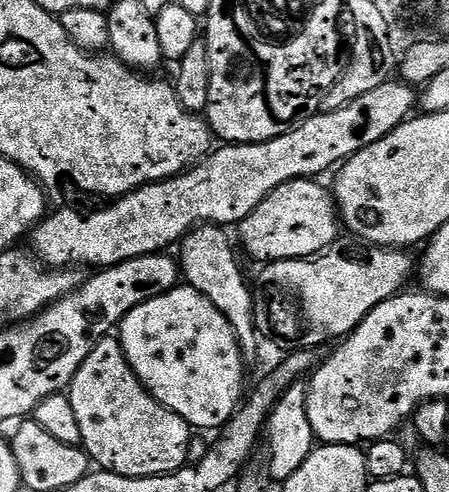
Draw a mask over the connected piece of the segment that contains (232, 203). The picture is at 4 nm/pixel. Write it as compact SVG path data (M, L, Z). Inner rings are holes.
M391 81L368 91L366 95L354 99L338 111L315 113L313 117L306 119L306 123L281 137L259 141L253 145L221 144L221 149L213 148L209 156L180 176L130 191L126 196L105 204L108 205L105 209L96 209L93 213L79 213L76 209L49 212L30 234L31 252L41 265L50 269L68 271L73 267L80 267L76 265L93 265L91 268L99 271L118 263L126 263L130 259L171 250L172 244L173 248L193 229L199 229L202 225L239 226L246 219L246 215L250 215L250 211L254 211L254 207L258 207L258 203L262 203L262 199L266 199L270 191L274 191L274 187L282 187L282 183L291 181L316 179L321 176L319 173L324 173L327 169L335 170L358 151L385 138L413 114L417 105L418 95L413 86L401 81Z

